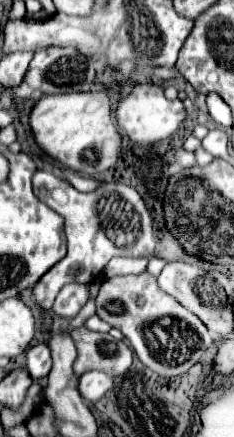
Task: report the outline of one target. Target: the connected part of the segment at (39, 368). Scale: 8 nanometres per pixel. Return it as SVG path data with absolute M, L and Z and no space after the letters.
M45 343L29 347L25 355L27 355L25 365L27 365L27 371L33 379L41 379L41 377L49 375L49 371L51 371L51 353L49 353L49 347Z

